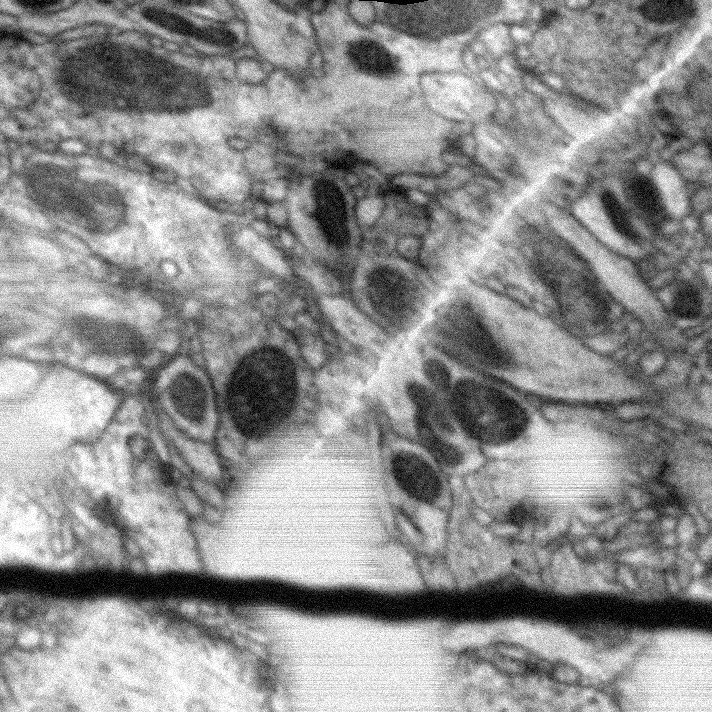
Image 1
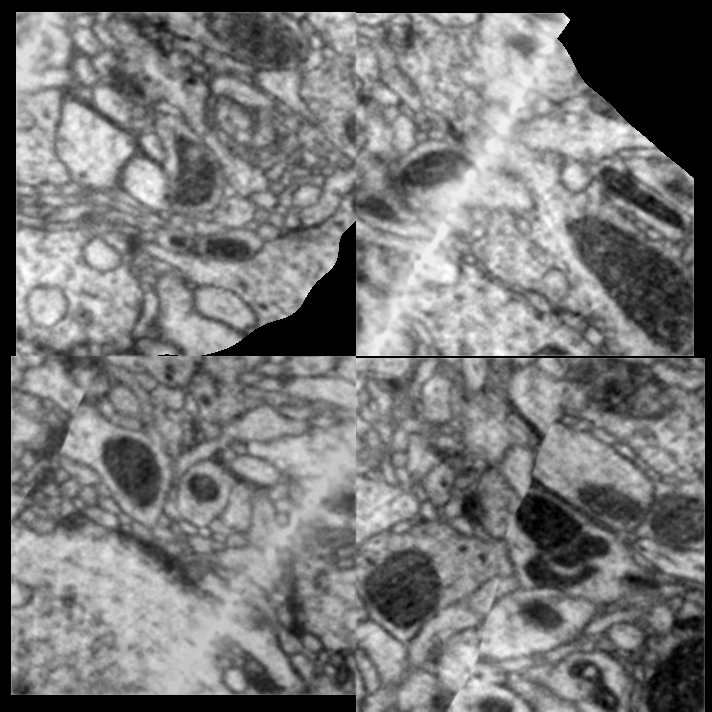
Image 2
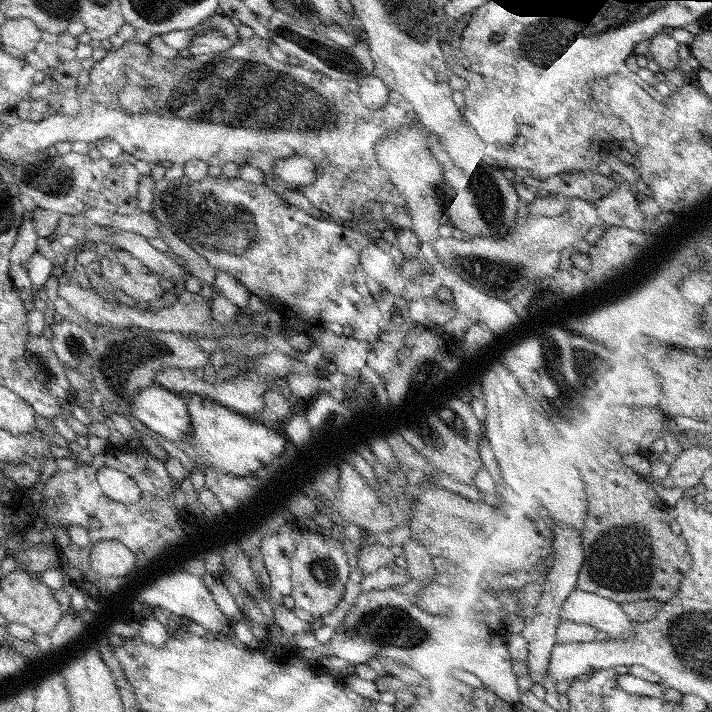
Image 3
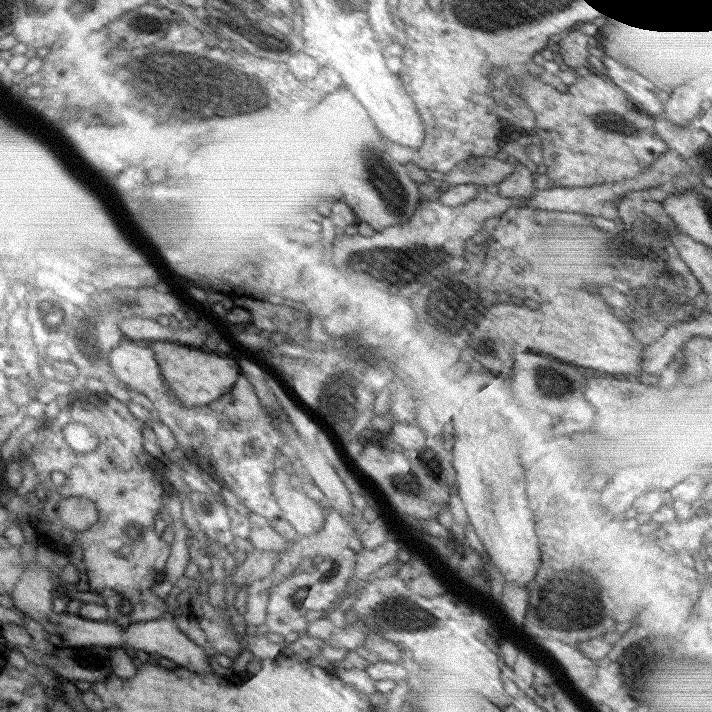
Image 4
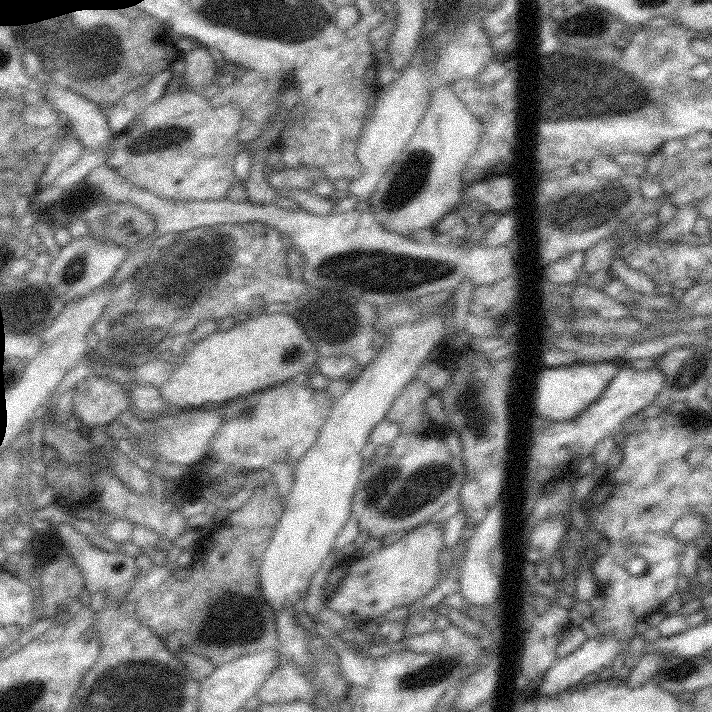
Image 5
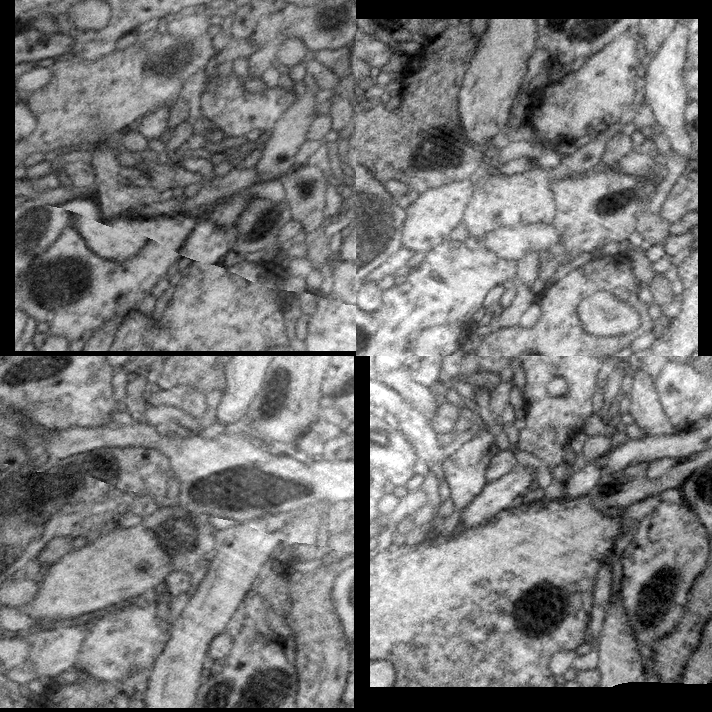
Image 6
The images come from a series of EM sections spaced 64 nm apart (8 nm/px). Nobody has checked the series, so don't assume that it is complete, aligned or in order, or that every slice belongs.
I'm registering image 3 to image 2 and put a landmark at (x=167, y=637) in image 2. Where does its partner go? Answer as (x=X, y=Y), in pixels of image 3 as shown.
(x=226, y=699)

